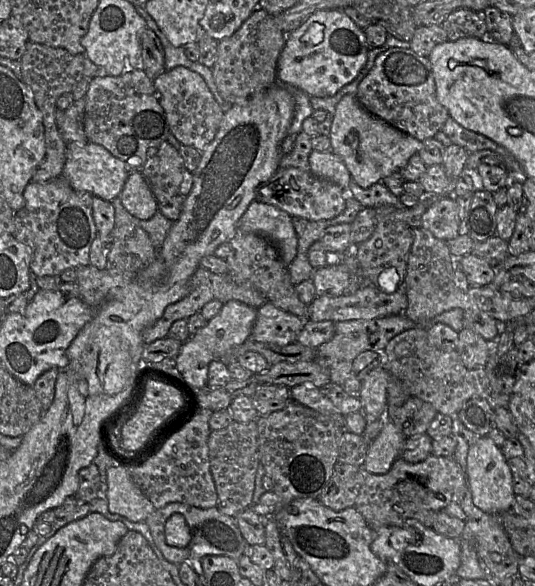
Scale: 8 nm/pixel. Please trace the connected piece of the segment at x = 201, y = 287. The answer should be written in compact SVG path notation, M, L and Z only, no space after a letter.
M199 267L191 279L188 295L178 302L167 306L161 318L144 330L143 341L145 345L167 337L174 322L188 319L200 312L204 305L212 300L219 300L224 304L236 300L254 308L262 306L267 301L259 291L250 285L237 284L228 274L216 274Z

